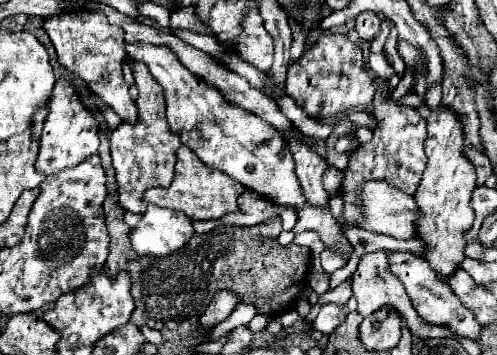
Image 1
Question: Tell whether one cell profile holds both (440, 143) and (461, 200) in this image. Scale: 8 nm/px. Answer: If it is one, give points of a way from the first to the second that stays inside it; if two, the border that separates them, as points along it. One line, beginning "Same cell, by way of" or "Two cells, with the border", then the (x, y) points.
Same cell, by way of (453, 184), (463, 188)

